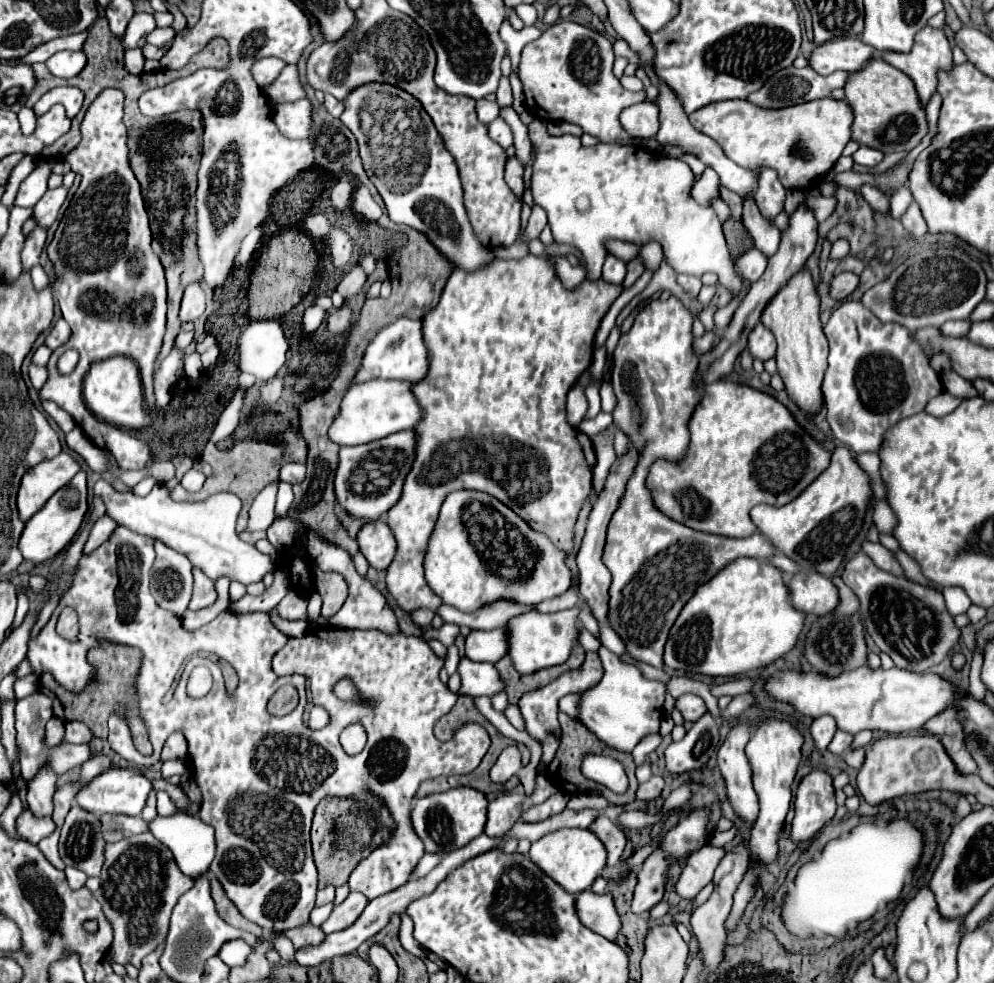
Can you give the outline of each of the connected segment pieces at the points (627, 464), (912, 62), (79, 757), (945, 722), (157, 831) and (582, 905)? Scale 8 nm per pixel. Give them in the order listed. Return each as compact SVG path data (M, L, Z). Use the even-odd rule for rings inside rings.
M628 449L628 453L622 459L614 461L614 465L612 465L612 469L608 473L608 479L606 479L606 487L600 493L600 497L594 503L594 509L590 513L590 519L588 519L588 525L586 525L586 535L582 539L582 547L580 547L580 553L578 553L580 595L586 601L586 605L590 607L592 615L596 617L596 621L602 623L602 625L608 625L608 601L610 601L608 589L610 589L610 583L612 583L612 575L610 575L608 567L604 565L604 561L602 561L604 545L606 545L606 531L608 531L608 523L612 519L612 513L618 507L618 501L620 501L620 497L622 497L622 493L626 489L626 481L630 479L630 475L634 471L634 461L636 461L634 449Z
M930 25L922 27L914 37L914 47L908 53L896 51L882 51L882 59L904 71L914 85L918 87L918 95L926 105L930 95L936 91L938 69L950 69L952 63L952 49L948 37L942 29L934 29Z
M34 693L30 697L24 697L16 701L16 741L20 749L20 767L22 767L22 779L28 783L34 779L34 775L40 771L40 767L50 765L56 775L62 775L70 769L82 767L84 761L92 757L92 751L88 745L72 745L72 743L62 743L56 747L46 745L46 723L52 717L52 699L44 693ZM74 753L74 755L72 755Z
M948 705L942 713L928 719L924 725L924 731L928 735L938 735L944 743L946 751L950 753L952 761L958 765L960 773L976 773L978 765L970 757L970 751L964 743L964 725L960 719L960 713L954 705Z
M178 813L174 817L156 817L148 823L148 827L150 833L172 851L174 861L182 873L190 877L198 877L200 873L208 871L208 865L216 855L216 837L214 837L214 829L204 821L200 821L198 815Z
M584 891L576 895L576 909L578 909L580 921L588 929L592 929L594 933L606 939L612 939L612 941L616 939L622 923L620 923L620 915L614 907L610 893L596 895L592 891Z

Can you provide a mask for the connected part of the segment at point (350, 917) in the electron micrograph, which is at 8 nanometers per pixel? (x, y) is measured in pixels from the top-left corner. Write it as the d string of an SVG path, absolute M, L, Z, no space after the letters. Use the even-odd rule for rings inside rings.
M352 891L346 901L342 901L338 907L334 907L332 915L328 917L328 921L324 921L320 927L326 935L334 933L334 931L340 931L340 929L346 929L350 927L358 917L360 913L364 911L364 907L368 905L368 897L362 895L362 893L356 893Z

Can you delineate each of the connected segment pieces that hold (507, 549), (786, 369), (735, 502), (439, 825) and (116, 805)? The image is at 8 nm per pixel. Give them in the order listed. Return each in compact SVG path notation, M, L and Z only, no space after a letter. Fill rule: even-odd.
M454 491L440 509L438 525L428 543L424 569L428 585L446 605L464 613L476 613L502 599L536 605L562 595L572 585L564 557L544 533L534 533L522 517L496 497L476 491ZM472 539L482 539L482 557L472 545Z
M800 269L764 307L762 323L774 333L778 341L776 361L784 377L790 399L804 411L816 413L822 405L822 379L826 371L828 341L820 323L820 297L808 269Z
M716 381L704 387L704 397L698 403L698 409L694 411L694 417L690 419L690 453L686 457L686 461L682 461L682 465L670 465L666 461L656 461L650 467L650 489L654 493L654 503L662 509L662 513L666 513L668 517L674 517L674 521L680 521L696 531L706 531L706 533L714 533L714 535L724 535L724 537L750 537L756 533L756 525L750 519L750 509L760 505L760 503L768 503L768 505L786 505L790 501L794 501L798 497L798 493L802 493L822 471L828 469L830 465L830 451L826 445L822 445L820 441L816 441L810 433L806 433L802 429L802 425L794 419L794 415L788 411L788 407L784 407L774 395L768 395L764 391L758 391L750 385L742 385L742 383L732 383L732 381Z
M472 787L448 789L444 793L434 793L416 799L412 805L412 825L418 837L424 841L426 851L448 853L454 851L454 845L464 847L474 837L482 835L486 823L486 805L486 797Z
M108 769L94 777L86 787L80 789L78 793L78 805L94 815L104 815L104 813L126 813L126 815L140 815L144 809L144 803L148 799L152 785L150 781L136 769Z

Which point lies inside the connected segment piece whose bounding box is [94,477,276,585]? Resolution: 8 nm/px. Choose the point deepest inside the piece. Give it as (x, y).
(204, 531)

